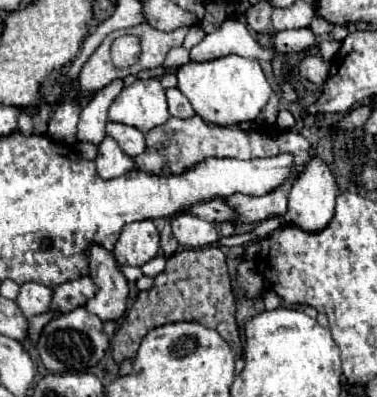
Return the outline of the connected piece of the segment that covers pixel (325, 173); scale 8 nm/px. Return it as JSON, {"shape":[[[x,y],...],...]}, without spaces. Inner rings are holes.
{"shape":[[[310,158],[304,170],[300,172],[300,176],[296,178],[296,182],[292,184],[290,198],[288,198],[288,212],[284,220],[286,224],[300,226],[302,230],[308,230],[308,232],[322,230],[330,224],[334,216],[334,202],[336,202],[336,182],[330,168],[320,158]]]}

